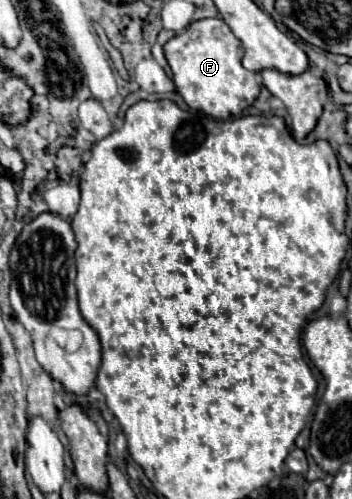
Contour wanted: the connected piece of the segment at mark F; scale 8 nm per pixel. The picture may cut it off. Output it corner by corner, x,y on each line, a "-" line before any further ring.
219,17
193,21
181,35
171,37
163,45
163,51
173,73
175,89
191,109
203,111
215,119
229,119
229,115
241,115
241,111
247,109
259,95
261,83
257,73
247,71
241,65
241,41

